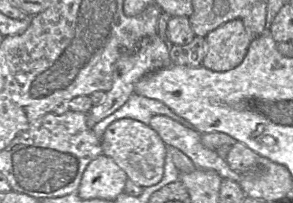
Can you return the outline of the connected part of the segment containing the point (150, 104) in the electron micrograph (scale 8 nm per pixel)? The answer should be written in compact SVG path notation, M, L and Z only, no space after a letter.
M133 93L123 106L99 121L92 130L98 138L102 139L108 126L119 119L130 118L149 125L151 118L155 115L168 116L185 127L193 128L190 122L176 114L161 101Z

